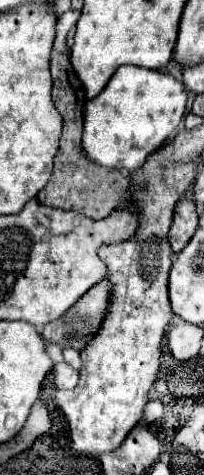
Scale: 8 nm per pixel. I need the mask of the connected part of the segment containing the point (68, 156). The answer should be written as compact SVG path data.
M70 47L60 53L60 51L52 51L52 61L50 61L50 69L52 69L52 81L54 81L54 89L56 89L56 97L54 97L54 107L58 109L58 113L62 115L62 135L60 135L60 149L54 157L54 171L50 181L46 183L46 187L38 193L38 201L46 203L48 207L56 207L56 209L66 209L66 211L78 211L86 217L92 219L104 219L106 215L112 213L114 205L120 203L120 195L122 191L126 191L130 177L120 175L120 171L114 169L104 169L92 161L88 161L82 153L82 113L84 113L84 97L78 97L80 93L72 85L72 63L70 63Z

